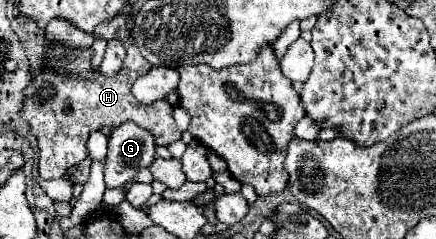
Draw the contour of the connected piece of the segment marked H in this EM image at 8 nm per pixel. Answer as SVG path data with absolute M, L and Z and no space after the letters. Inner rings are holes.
M46 45L46 71L40 73L26 89L26 101L22 119L32 125L32 133L38 139L38 171L42 179L58 179L66 175L66 169L78 165L88 155L88 133L104 127L116 127L124 121L134 121L138 127L144 127L154 133L158 145L168 145L180 139L182 131L176 127L172 117L172 105L168 101L156 101L152 105L142 105L132 95L132 83L144 75L152 65L140 55L136 45L128 47L124 67L114 77L102 77L94 73L78 73L74 77L74 57L84 57L84 49L66 49L64 45ZM72 107L70 115L66 109Z

